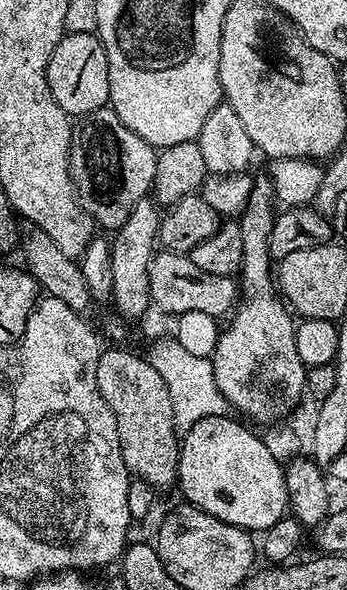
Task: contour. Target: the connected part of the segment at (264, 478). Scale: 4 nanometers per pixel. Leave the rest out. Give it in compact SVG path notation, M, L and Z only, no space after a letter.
M225 414L207 416L199 420L199 424L184 431L177 455L176 485L181 486L181 494L185 497L182 499L188 505L199 508L227 524L235 524L250 532L264 532L271 528L271 524L286 517L289 497L285 487L285 472L282 463L275 456L271 456L271 452L267 452L267 444L260 433L252 434L244 421L229 417Z

